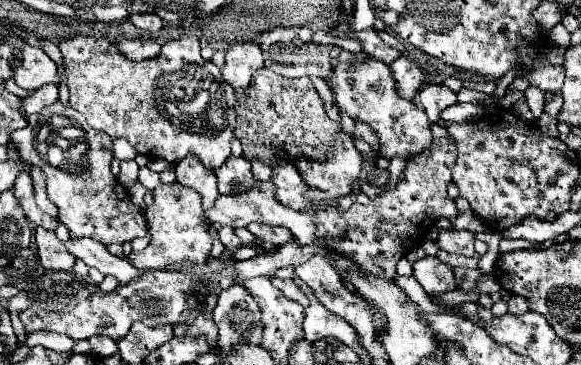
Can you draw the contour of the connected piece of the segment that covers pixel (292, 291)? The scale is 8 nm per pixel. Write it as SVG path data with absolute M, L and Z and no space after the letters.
M273 277L271 279L271 283L287 297L287 299L291 299L291 301L297 301L297 303L301 303L303 307L307 307L309 305L309 297L295 285L295 281L293 279L287 279L287 281L281 281L281 279L277 279L277 277Z

